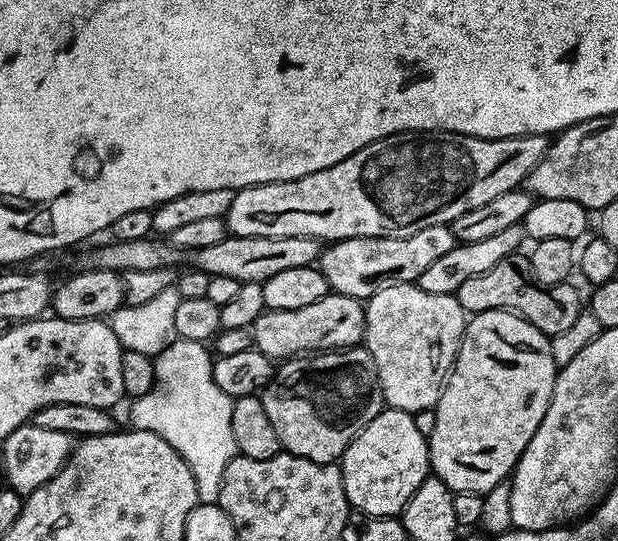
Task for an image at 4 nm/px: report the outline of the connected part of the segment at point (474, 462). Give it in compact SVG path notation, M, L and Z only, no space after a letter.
M487 310L479 312L468 317L465 333L461 336L461 349L457 352L457 360L449 372L449 379L445 381L445 389L441 392L441 397L436 406L437 417L435 418L435 430L429 437L429 466L432 475L444 482L453 492L480 492L486 494L491 491L495 485L504 481L516 469L517 459L523 454L527 442L533 440L535 430L543 422L543 414L547 414L551 394L557 386L557 374L559 366L551 354L549 345L550 337L544 336L539 329L531 322L527 322L521 316L516 316L514 312L504 312L503 310Z

